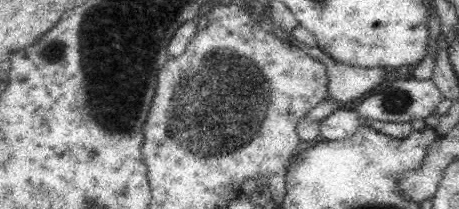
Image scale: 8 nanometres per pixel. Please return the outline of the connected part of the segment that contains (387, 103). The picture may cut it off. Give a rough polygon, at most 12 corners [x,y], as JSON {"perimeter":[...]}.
{"perimeter":[[395,78],[355,111],[383,123],[425,121],[441,98],[432,80]]}

